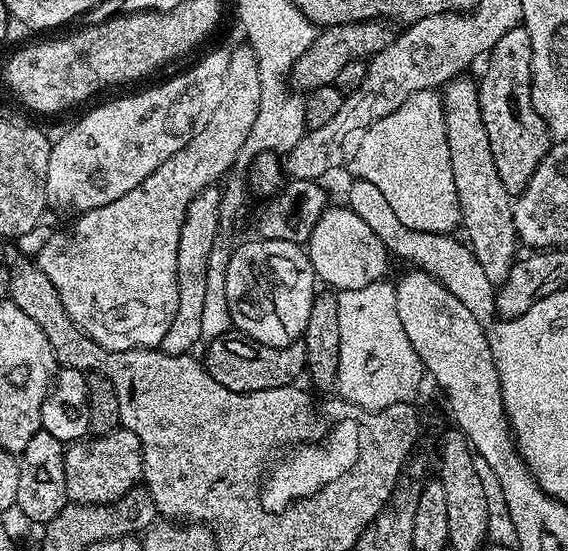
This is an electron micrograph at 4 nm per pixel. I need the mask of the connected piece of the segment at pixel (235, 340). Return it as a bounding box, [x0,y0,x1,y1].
[205,332,308,392]

